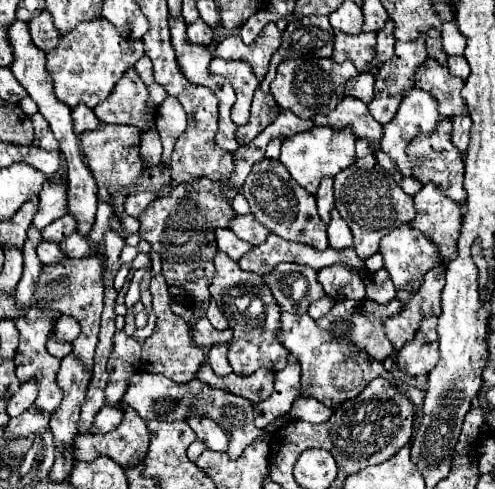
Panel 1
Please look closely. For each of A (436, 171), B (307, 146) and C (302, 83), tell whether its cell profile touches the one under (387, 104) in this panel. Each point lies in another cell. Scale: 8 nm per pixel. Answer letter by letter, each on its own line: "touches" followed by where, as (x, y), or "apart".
A: apart
B: apart
C: apart

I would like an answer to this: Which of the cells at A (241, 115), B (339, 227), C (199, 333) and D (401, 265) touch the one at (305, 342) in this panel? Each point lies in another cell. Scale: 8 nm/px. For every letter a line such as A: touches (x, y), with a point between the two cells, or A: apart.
A: apart
B: apart
C: apart
D: apart

